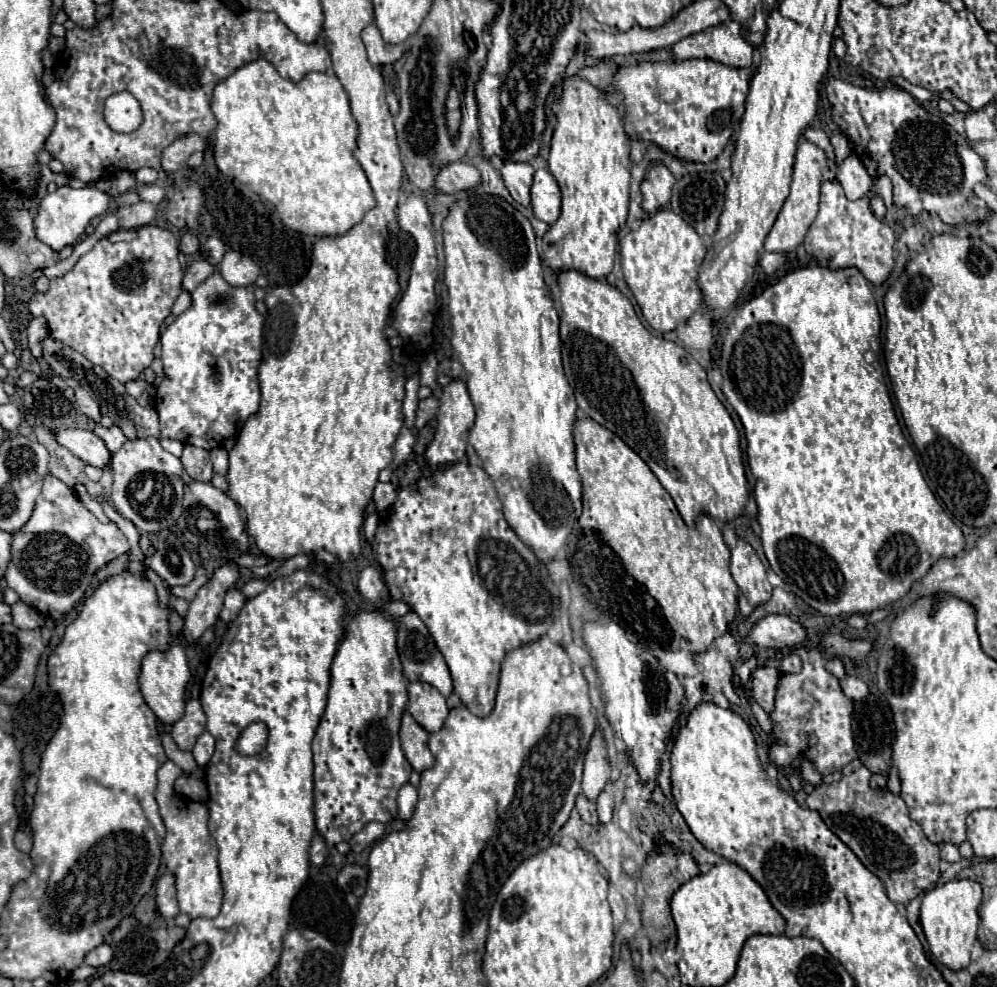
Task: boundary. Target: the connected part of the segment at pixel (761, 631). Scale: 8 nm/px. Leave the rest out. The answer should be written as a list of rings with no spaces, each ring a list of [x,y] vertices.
[[[767,615],[749,633],[751,643],[761,647],[781,649],[781,651],[795,649],[803,645],[805,639],[809,639],[809,631],[801,623],[785,615]]]

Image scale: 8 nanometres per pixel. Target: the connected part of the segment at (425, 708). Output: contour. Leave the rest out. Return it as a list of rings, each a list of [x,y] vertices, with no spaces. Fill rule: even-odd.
[[[421,681],[409,683],[407,693],[409,693],[407,711],[413,715],[413,719],[429,733],[439,731],[449,713],[445,697],[433,685]]]

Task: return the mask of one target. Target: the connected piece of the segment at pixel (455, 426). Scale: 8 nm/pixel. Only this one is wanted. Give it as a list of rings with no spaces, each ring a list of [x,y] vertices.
[[[451,379],[447,387],[443,387],[443,397],[441,397],[441,407],[437,413],[437,433],[433,443],[425,451],[425,461],[429,465],[447,465],[455,461],[465,461],[465,447],[467,447],[467,435],[469,429],[475,421],[475,409],[467,391],[467,385],[463,379]]]

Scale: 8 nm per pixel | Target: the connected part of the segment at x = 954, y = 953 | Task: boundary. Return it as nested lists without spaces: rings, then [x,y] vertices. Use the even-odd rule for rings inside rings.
[[[955,879],[951,883],[937,885],[925,893],[921,903],[919,923],[929,943],[929,953],[939,965],[951,971],[961,971],[969,965],[971,961],[969,955],[977,937],[977,925],[979,925],[979,915],[977,915],[979,903],[981,903],[981,885],[969,879],[965,881]]]

